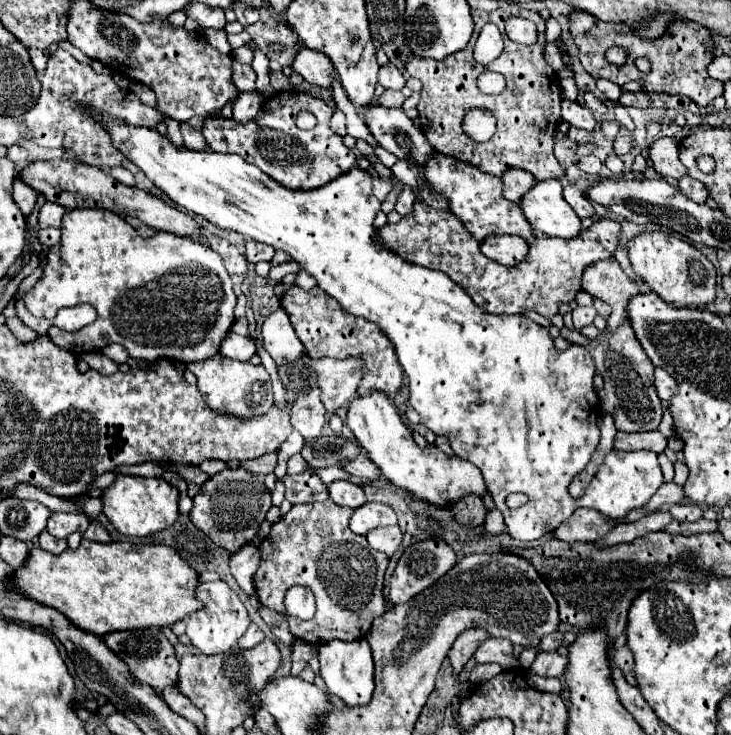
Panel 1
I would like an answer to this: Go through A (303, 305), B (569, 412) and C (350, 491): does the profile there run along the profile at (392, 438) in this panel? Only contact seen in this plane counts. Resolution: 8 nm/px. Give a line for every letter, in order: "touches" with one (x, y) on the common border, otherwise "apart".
A: touches (375, 391)
B: touches (475, 467)
C: apart

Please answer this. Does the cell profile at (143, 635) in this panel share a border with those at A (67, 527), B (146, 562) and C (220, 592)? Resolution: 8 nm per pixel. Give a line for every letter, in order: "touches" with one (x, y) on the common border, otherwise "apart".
A: apart
B: touches (133, 628)
C: apart

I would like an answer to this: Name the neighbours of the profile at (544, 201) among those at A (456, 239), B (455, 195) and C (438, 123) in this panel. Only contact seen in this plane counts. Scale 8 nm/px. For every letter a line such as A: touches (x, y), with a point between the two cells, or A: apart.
A: touches (559, 236)
B: touches (527, 220)
C: touches (549, 178)

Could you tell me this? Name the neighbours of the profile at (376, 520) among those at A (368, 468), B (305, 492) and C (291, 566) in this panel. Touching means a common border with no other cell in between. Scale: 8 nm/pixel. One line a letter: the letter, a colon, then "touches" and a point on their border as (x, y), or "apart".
A: apart
B: apart
C: touches (353, 530)

